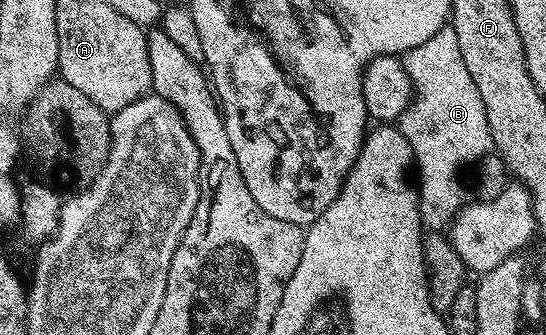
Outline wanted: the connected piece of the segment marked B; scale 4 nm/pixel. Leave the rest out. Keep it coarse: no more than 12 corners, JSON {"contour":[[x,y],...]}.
{"contour":[[442,27],[401,56],[397,120],[419,167],[419,216],[443,233],[459,174],[492,150],[485,105]]}

